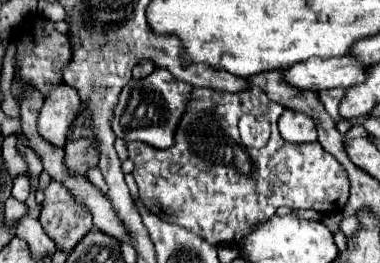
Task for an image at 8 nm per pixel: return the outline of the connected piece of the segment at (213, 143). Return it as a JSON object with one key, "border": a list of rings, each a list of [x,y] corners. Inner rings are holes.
{"border":[[[195,88],[191,102],[187,106],[187,112],[183,114],[183,120],[179,124],[179,130],[175,134],[175,146],[169,150],[157,150],[145,142],[127,142],[127,154],[135,164],[133,178],[139,186],[139,196],[147,210],[157,214],[159,218],[179,224],[187,228],[189,232],[199,234],[213,246],[217,244],[229,244],[237,246],[241,244],[247,230],[255,228],[259,222],[265,222],[275,214],[279,206],[291,206],[291,208],[305,208],[305,210],[317,210],[321,214],[339,212],[339,208],[345,206],[349,198],[349,178],[343,166],[327,154],[319,142],[309,144],[291,144],[285,142],[277,130],[277,118],[283,112],[283,106],[277,102],[271,102],[263,90],[257,90],[257,108],[261,108],[269,120],[271,120],[271,138],[267,148],[255,150],[243,146],[237,130],[237,122],[243,116],[243,112],[253,110],[253,92],[245,90],[239,94],[227,94],[217,92],[209,88]]]}

